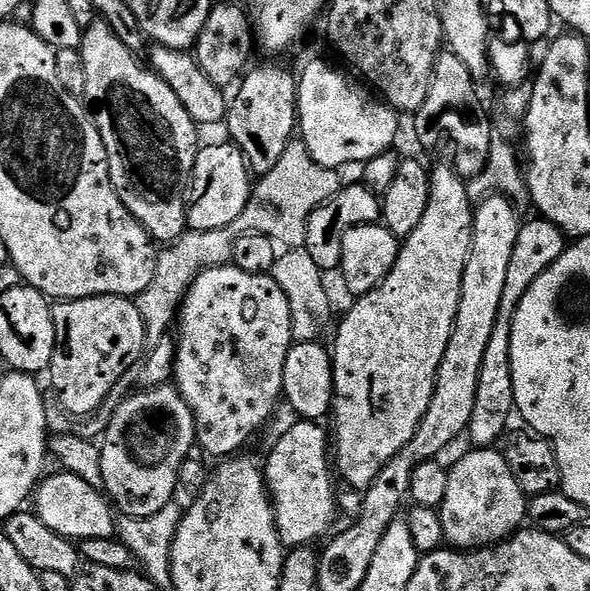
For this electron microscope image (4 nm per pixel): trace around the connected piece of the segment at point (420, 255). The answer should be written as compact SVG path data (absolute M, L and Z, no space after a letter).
M454 165L439 166L436 170L432 169L430 175L429 208L425 208L425 216L421 216L421 224L417 224L417 228L413 228L413 232L408 238L402 239L397 264L393 264L389 276L385 276L383 283L377 288L373 288L373 292L356 297L352 301L355 303L352 304L351 311L344 316L343 323L340 324L339 331L335 334L335 346L333 345L333 365L335 368L333 462L337 467L338 477L340 474L356 492L362 492L371 486L373 480L377 480L377 472L381 472L381 468L385 468L387 461L393 456L397 456L397 452L401 452L401 448L405 448L405 444L409 444L409 440L413 440L413 436L429 408L429 400L433 400L437 368L441 368L441 356L445 356L445 348L449 348L449 336L455 327L457 312L461 304L461 280L465 276L465 264L471 255L471 241L473 240L473 220L475 219L473 201L467 191L468 183L456 172Z

